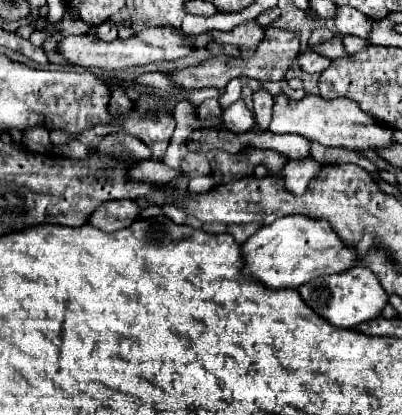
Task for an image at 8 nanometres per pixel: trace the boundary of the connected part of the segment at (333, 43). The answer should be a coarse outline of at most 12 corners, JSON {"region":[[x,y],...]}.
{"region":[[333,37],[313,47],[313,51],[339,59],[345,53],[341,37]]}

